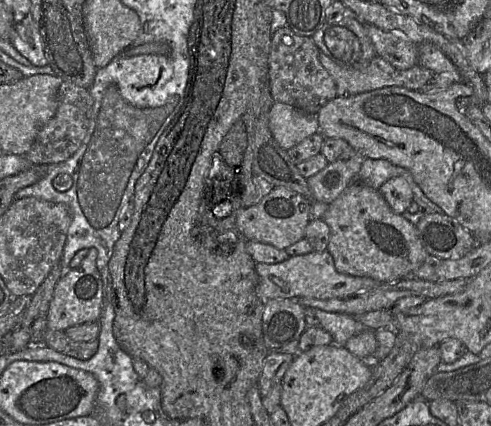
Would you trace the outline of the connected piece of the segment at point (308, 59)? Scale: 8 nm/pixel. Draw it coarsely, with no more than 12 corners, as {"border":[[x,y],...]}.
{"border":[[272,33],[275,102],[316,115],[337,97],[310,36]]}

